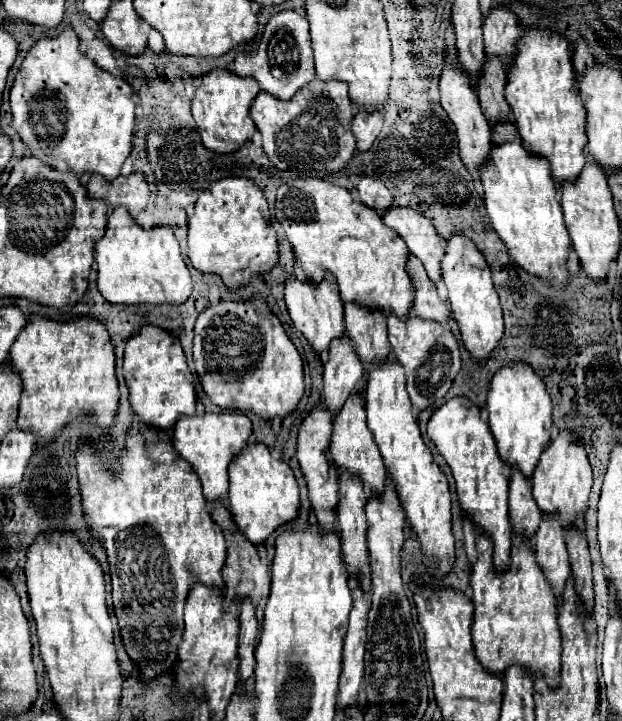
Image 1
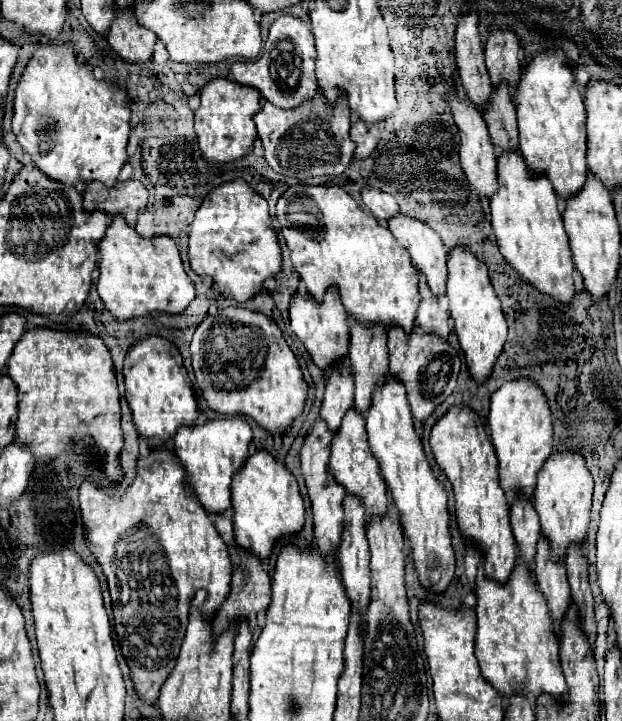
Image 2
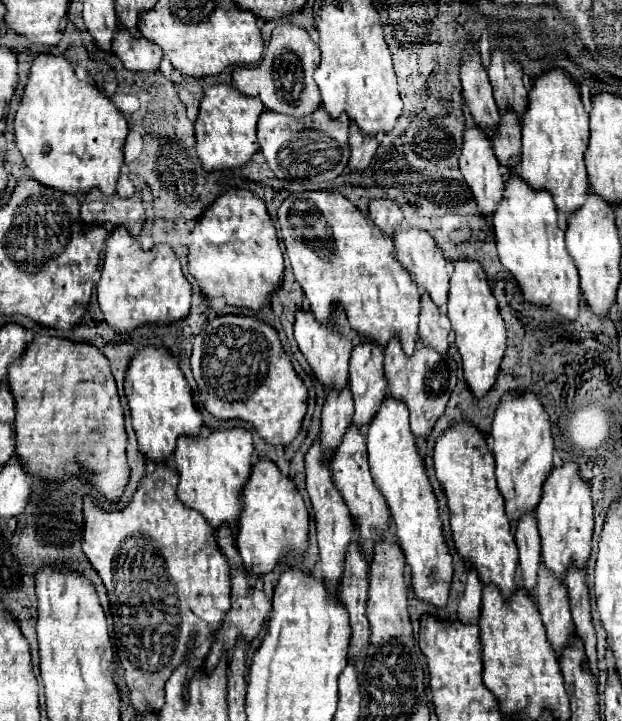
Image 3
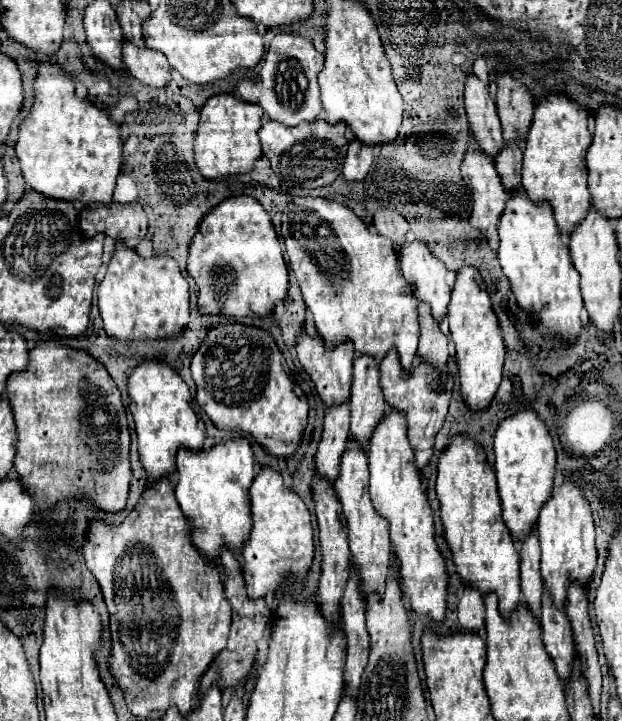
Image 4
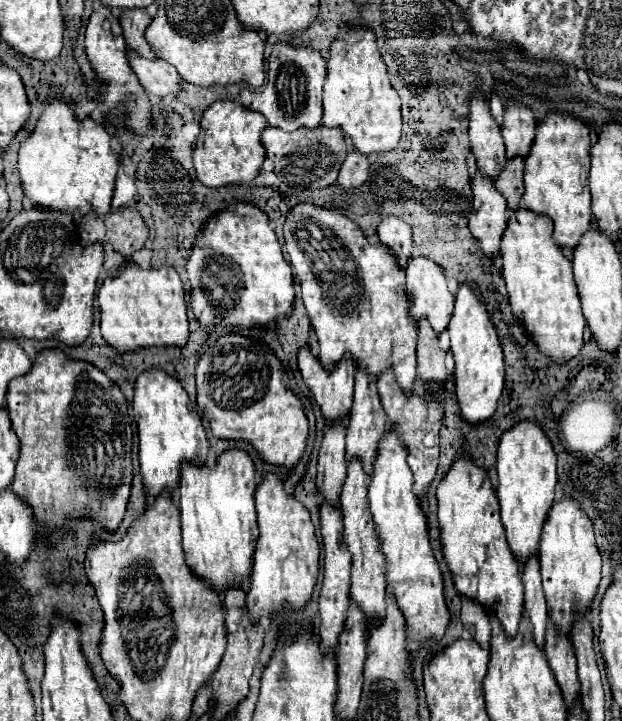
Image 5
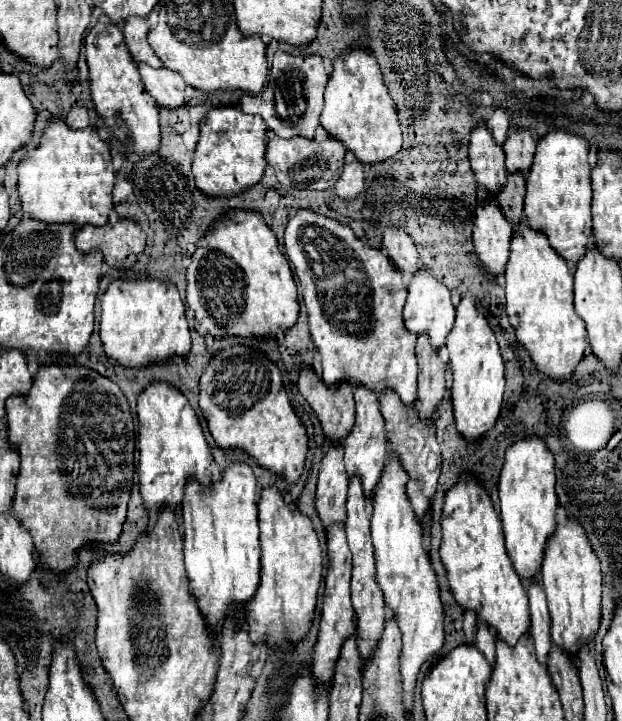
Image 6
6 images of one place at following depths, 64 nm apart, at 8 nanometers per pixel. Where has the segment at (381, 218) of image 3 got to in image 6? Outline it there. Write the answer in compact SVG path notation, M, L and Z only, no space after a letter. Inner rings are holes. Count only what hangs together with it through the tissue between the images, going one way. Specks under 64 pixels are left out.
M386 226L382 232L384 252L390 256L390 260L396 264L396 268L410 276L418 268L418 252L414 246L414 240L408 236L408 232L402 226Z

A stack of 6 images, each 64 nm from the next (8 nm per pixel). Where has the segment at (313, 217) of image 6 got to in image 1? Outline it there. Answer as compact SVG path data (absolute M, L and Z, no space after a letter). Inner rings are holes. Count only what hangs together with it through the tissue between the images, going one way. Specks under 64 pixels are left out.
M292 178L284 182L276 192L276 218L280 220L288 242L294 248L308 280L320 282L324 272L330 272L340 286L342 300L354 300L372 308L382 308L384 312L394 312L404 318L412 306L412 284L406 272L408 248L392 228L388 228L378 212L360 204L352 198L346 188L340 188L324 178Z

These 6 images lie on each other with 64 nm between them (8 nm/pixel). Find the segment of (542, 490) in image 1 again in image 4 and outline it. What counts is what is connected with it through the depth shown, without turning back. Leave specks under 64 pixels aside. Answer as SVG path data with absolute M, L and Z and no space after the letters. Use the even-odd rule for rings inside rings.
M564 478L560 486L554 486L552 496L540 510L536 530L542 544L542 580L544 586L552 592L556 606L564 606L566 590L572 582L588 584L596 566L596 546L594 546L594 520L588 500L580 488Z

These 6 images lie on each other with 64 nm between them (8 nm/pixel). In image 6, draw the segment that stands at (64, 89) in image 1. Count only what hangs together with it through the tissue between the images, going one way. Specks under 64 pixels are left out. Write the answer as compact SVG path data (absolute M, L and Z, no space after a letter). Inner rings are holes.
M60 114L50 116L40 144L28 150L26 158L18 162L18 176L18 194L22 210L28 216L44 222L76 222L78 226L106 224L116 172L108 144L96 128L74 130Z

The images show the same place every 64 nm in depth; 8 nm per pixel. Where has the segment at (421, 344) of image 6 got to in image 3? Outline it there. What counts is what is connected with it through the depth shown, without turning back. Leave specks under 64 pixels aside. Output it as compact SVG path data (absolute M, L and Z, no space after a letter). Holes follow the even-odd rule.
M422 294L420 306L420 338L424 344L436 348L438 352L448 350L448 330L442 326L442 312L428 294Z

